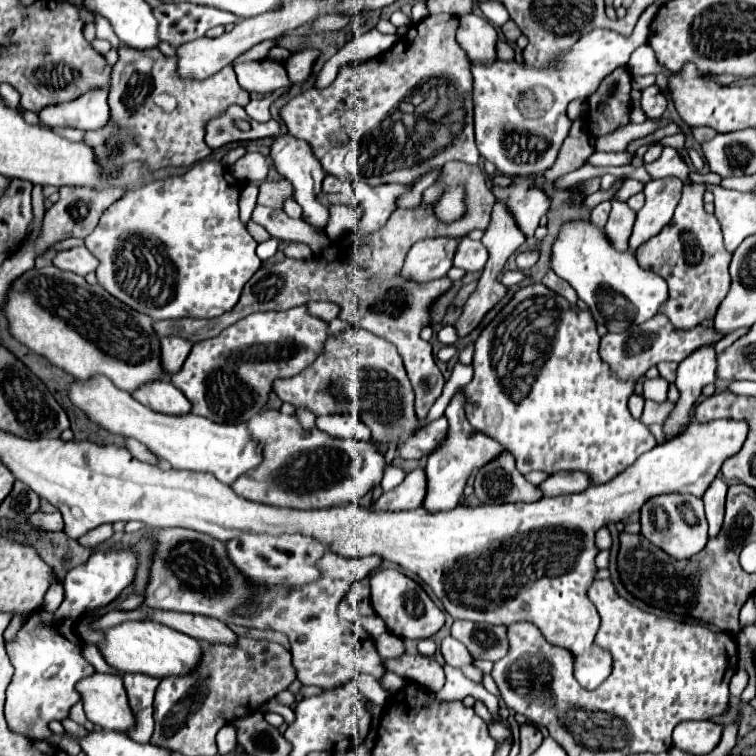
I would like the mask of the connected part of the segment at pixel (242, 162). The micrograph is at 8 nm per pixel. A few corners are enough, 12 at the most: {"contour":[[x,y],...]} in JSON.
{"contour":[[246,153],[230,167],[240,183],[264,181],[268,161]]}

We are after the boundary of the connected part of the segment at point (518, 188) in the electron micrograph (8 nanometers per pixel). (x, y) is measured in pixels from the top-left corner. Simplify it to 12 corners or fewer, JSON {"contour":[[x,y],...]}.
{"contour":[[514,179],[494,193],[530,241],[548,197],[534,179]]}

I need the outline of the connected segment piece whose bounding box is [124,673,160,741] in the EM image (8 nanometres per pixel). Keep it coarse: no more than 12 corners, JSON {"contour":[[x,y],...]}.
{"contour":[[124,675],[130,707],[138,713],[134,741],[148,741],[154,729],[152,703],[158,679]]}

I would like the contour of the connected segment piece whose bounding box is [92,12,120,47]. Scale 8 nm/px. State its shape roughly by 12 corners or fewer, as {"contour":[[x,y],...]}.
{"contour":[[92,12],[96,38],[108,39],[112,47],[120,45],[109,22]]}

